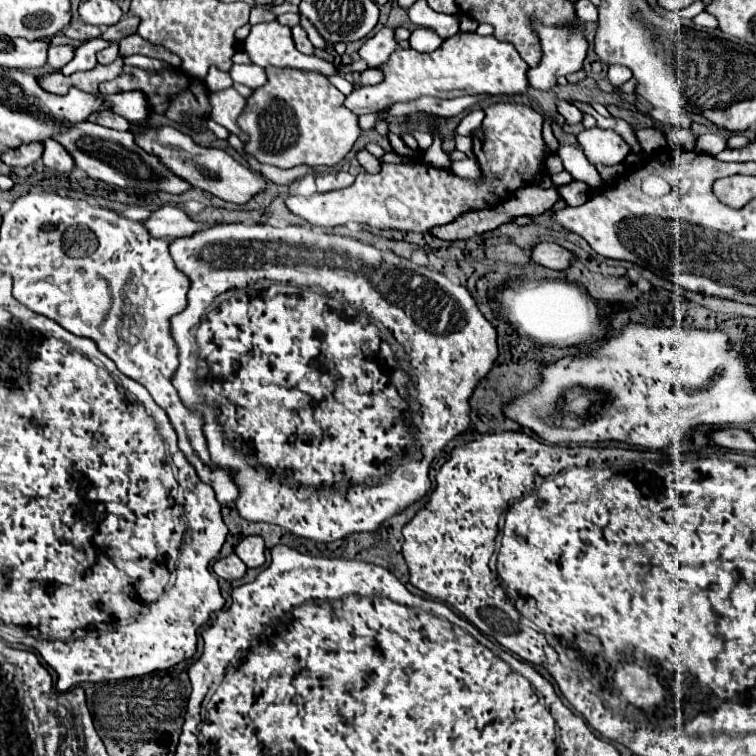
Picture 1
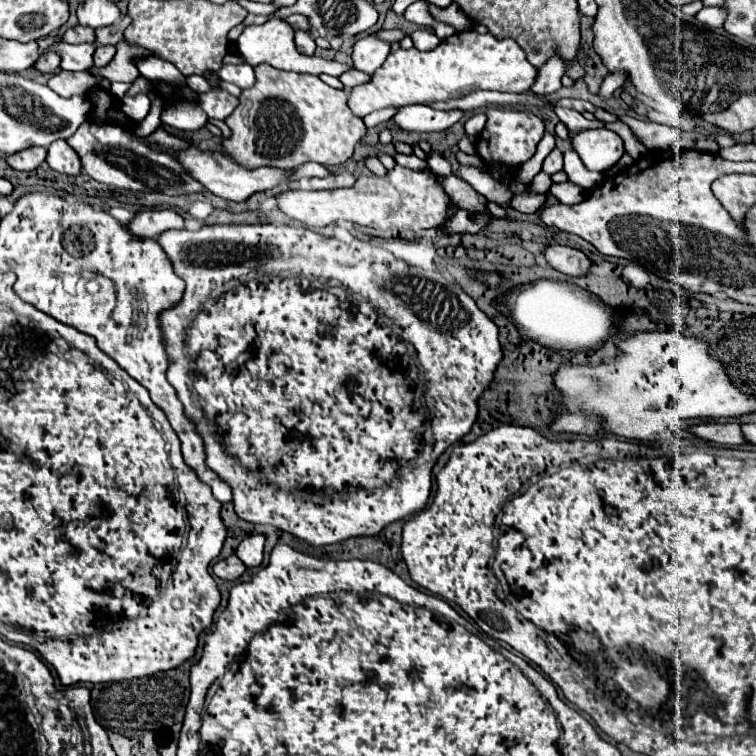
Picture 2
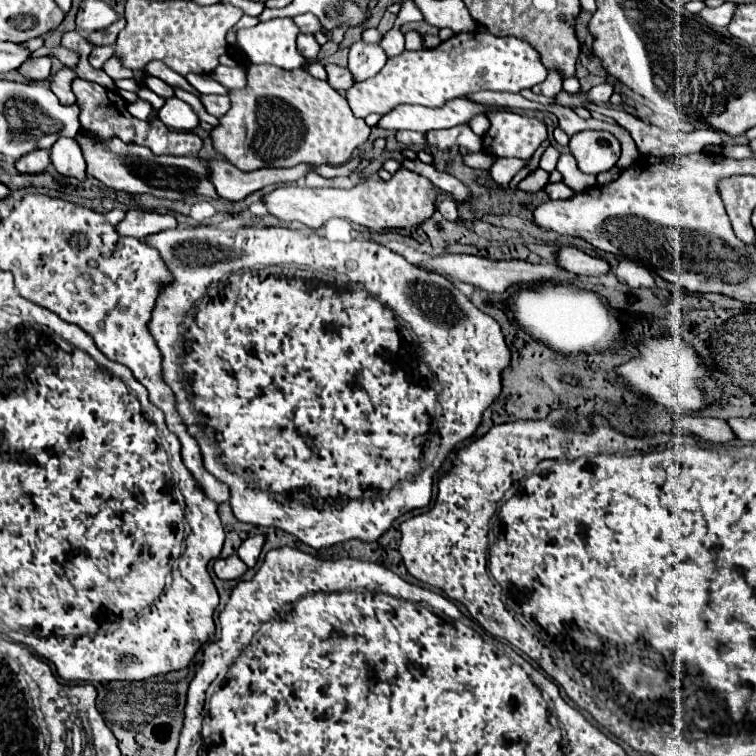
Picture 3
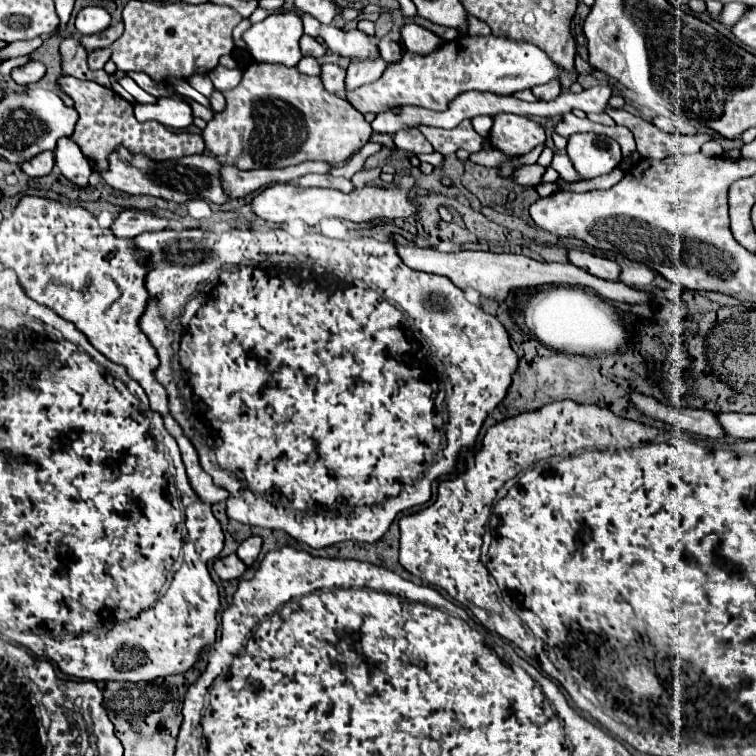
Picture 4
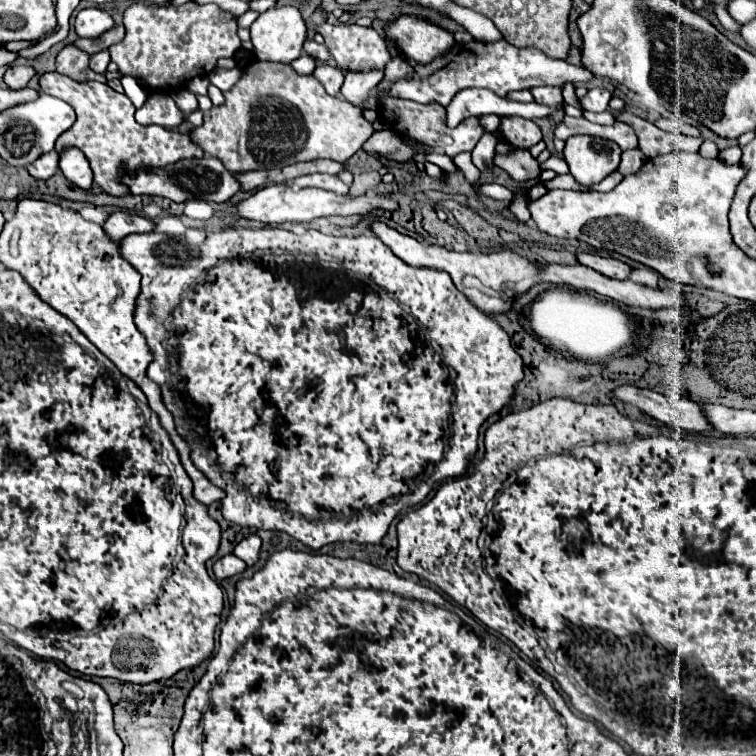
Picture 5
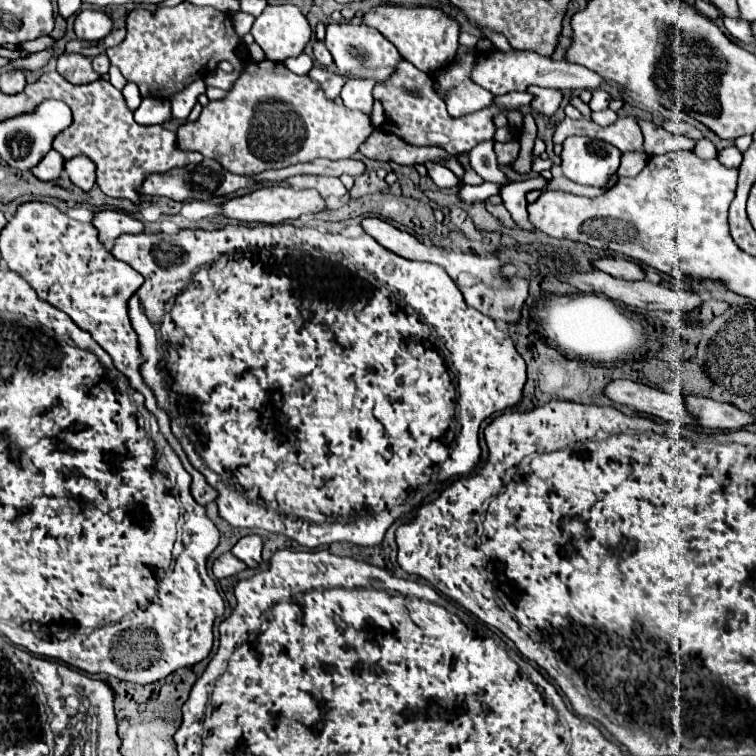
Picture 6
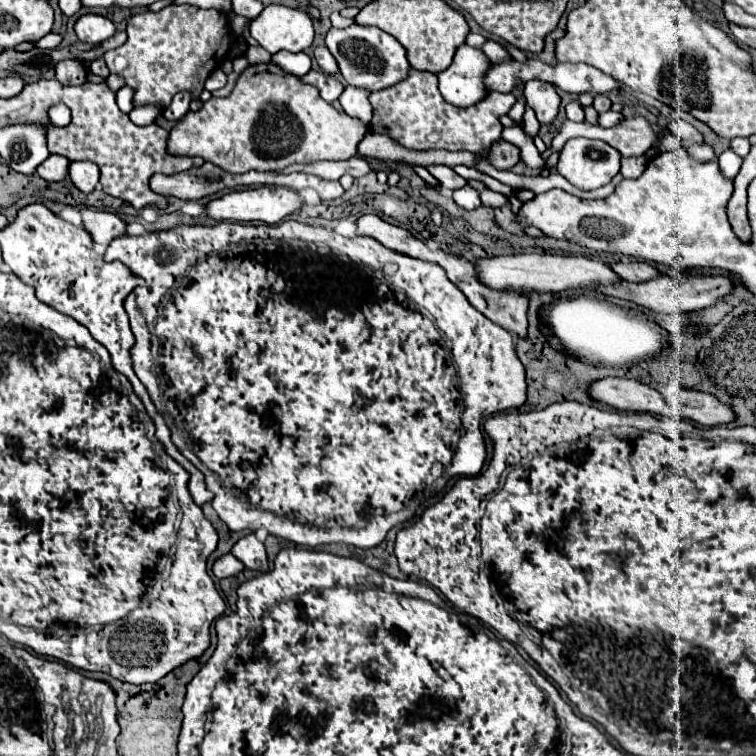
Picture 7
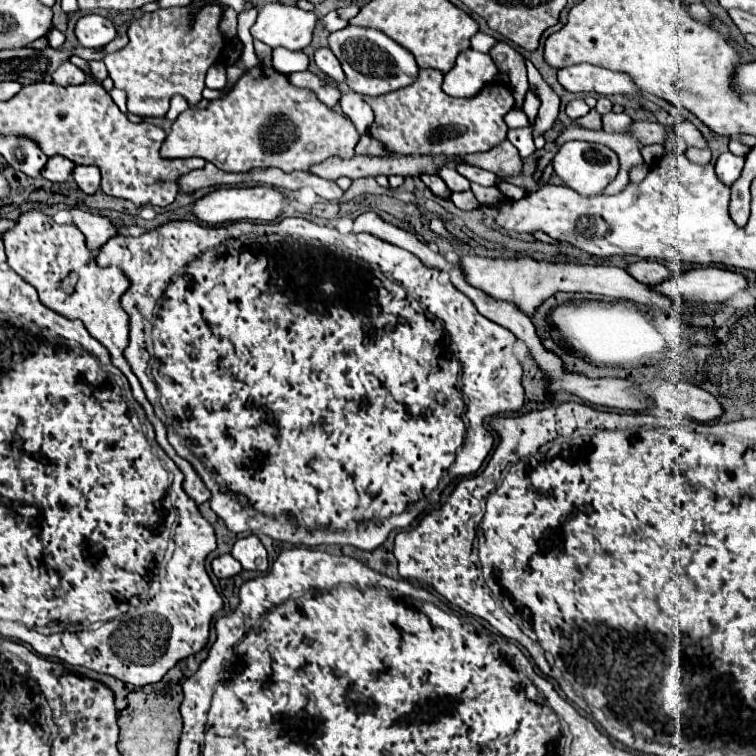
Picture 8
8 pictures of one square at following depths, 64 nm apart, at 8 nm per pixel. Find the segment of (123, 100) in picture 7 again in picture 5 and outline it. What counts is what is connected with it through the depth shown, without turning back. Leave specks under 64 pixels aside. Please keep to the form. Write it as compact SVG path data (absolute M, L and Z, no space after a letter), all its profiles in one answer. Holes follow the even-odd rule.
M124 76L120 82L122 82L122 86L124 86L126 96L132 100L132 104L134 104L136 108L140 108L140 106L148 100L148 92L146 92L144 88L140 88L140 84L138 84L132 76Z

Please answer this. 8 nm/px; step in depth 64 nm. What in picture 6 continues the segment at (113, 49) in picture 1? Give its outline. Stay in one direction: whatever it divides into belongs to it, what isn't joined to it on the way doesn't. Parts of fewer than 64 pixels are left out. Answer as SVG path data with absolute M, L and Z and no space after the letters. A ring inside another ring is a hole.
M98 54L92 58L92 66L94 70L100 74L100 76L106 76L108 74L108 68L110 68L110 60L106 54Z

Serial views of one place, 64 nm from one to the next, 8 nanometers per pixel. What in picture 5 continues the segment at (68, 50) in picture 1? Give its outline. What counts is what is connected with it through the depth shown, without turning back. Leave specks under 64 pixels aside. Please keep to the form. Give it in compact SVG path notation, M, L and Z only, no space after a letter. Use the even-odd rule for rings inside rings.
M12 66L8 68L6 76L4 76L4 82L14 88L14 90L20 90L20 88L26 88L26 84L36 76L38 72L32 68L32 66Z

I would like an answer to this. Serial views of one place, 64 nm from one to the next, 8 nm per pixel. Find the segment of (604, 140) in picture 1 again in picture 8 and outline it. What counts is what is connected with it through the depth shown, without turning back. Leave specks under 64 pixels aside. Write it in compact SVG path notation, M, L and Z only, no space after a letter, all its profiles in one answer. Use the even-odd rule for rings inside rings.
M574 140L566 142L554 156L554 172L582 196L594 196L600 194L618 174L620 162L616 152L612 152L604 144L594 144L594 142L584 142L584 140Z

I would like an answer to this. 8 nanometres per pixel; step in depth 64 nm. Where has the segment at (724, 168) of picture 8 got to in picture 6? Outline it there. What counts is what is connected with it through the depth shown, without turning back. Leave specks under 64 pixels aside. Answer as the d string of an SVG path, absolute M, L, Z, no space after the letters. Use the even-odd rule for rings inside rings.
M730 146L730 148L720 150L718 160L720 160L726 168L738 168L740 162L742 162L742 152L740 152L736 146Z

